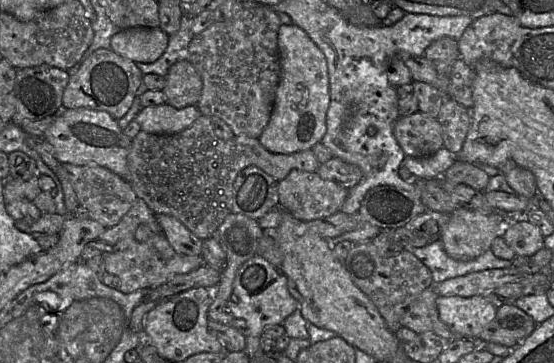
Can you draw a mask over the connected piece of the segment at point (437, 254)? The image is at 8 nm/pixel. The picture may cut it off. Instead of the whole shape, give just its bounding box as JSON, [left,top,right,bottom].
[410,241,512,284]

